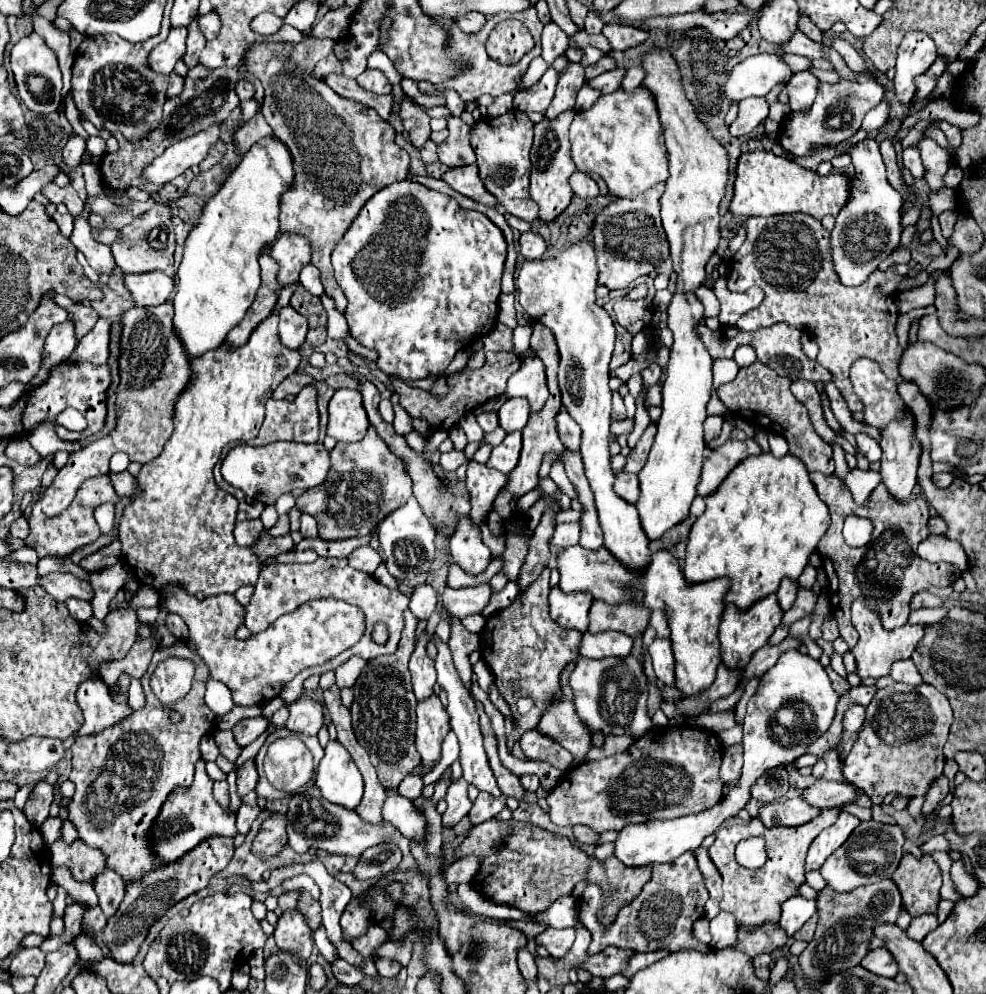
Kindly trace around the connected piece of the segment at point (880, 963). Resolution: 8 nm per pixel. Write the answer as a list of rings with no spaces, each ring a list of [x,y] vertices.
[[[877,948],[877,950],[871,950],[861,966],[877,976],[883,976],[883,978],[895,978],[899,974],[899,966],[895,962],[895,958],[891,956],[891,952],[887,948]]]

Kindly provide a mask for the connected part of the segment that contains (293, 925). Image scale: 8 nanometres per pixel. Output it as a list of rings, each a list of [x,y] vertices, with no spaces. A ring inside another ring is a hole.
[[[287,910],[279,918],[279,924],[273,932],[275,944],[281,952],[287,952],[293,956],[295,962],[303,962],[309,958],[313,940],[311,940],[311,928],[305,922],[305,916],[299,910]]]

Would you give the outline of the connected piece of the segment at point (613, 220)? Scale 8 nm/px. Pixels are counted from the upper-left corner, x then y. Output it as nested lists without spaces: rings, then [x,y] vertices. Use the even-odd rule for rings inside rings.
[[[665,182],[655,184],[637,198],[617,198],[597,216],[593,224],[593,244],[599,266],[597,284],[607,286],[609,290],[625,288],[635,278],[653,272],[669,256],[669,242],[659,216],[659,198],[663,192]]]

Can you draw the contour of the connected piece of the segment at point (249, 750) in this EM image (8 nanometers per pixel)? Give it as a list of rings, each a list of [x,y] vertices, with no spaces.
[[[265,731],[261,736],[259,736],[249,746],[246,746],[245,748],[243,748],[240,756],[238,757],[238,759],[236,760],[236,762],[234,764],[237,767],[240,767],[247,760],[255,757],[257,755],[259,749],[265,743],[267,737],[268,737],[268,732]]]

